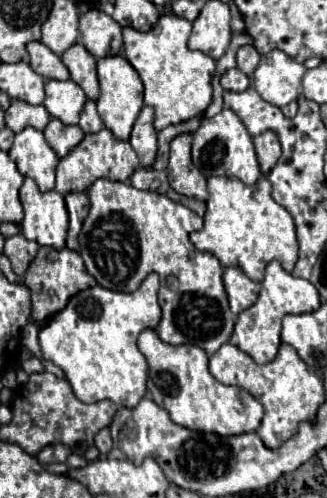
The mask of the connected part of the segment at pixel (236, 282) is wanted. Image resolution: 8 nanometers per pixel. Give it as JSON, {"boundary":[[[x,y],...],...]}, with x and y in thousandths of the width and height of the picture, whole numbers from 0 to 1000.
{"boundary":[[[691,536],[679,560],[685,560],[685,576],[691,576],[691,592],[697,592],[709,629],[734,629],[783,604],[795,568],[752,556],[734,536]]]}

